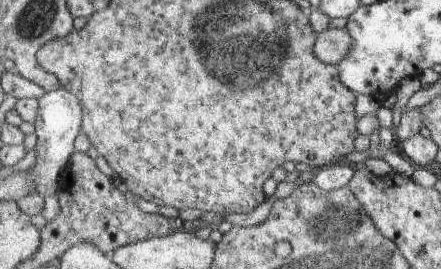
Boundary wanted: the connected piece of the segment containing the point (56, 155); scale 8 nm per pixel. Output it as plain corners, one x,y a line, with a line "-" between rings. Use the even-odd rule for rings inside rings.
60,86
56,90
47,90
42,98
38,98
38,118
33,124
36,137
33,149
36,151
36,158
30,174
34,176
32,179
36,184
36,192
42,196
57,194
63,187
60,178
74,153
74,138
82,132
82,122
82,104
70,89

